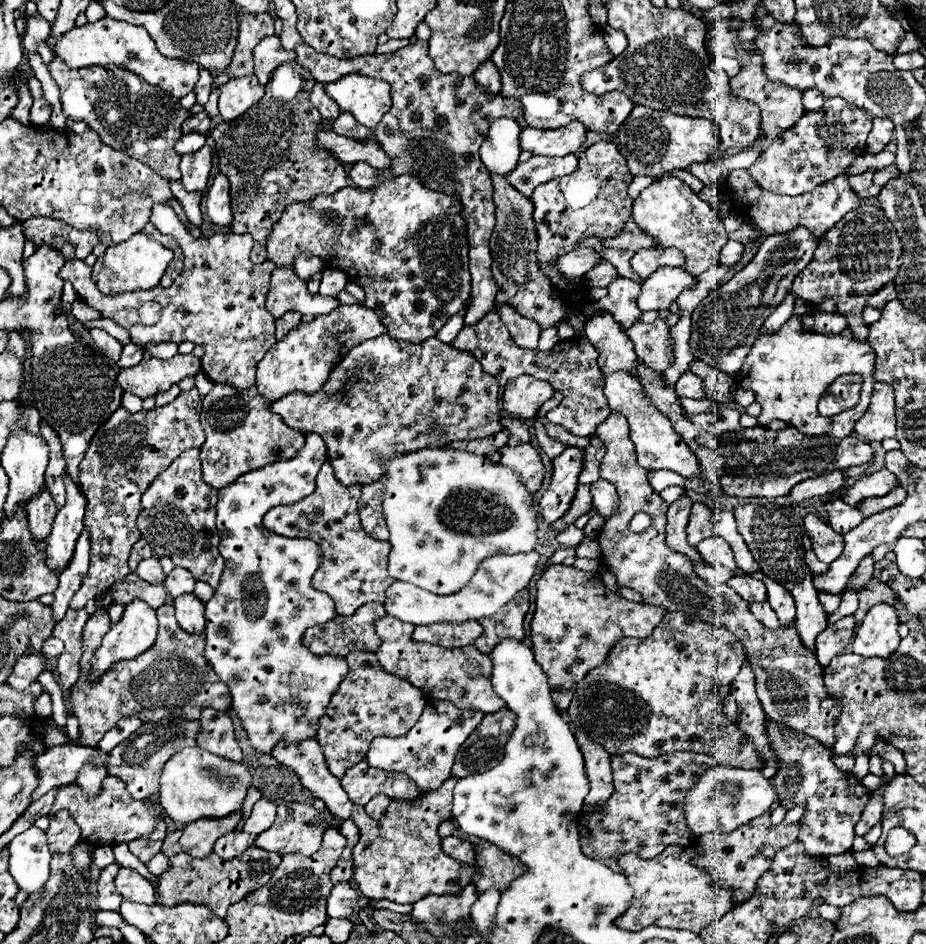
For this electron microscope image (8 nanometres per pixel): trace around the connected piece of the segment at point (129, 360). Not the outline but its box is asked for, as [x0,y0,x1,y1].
[117,343,145,367]

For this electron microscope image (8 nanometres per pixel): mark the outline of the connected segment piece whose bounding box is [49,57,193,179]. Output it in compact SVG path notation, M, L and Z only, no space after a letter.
M55 57L49 63L49 73L53 75L55 83L59 85L61 91L61 101L63 101L63 111L69 119L73 121L85 121L99 137L105 145L119 149L123 153L127 153L129 157L149 165L151 169L155 169L157 173L161 173L161 177L165 179L179 179L181 171L179 171L179 161L181 155L175 151L175 143L183 133L181 133L181 123L191 117L193 113L183 109L179 99L171 97L169 93L165 93L161 87L157 85L149 85L147 81L141 81L139 75L129 73L117 65L109 65L109 67L83 67L83 69L71 69L67 67L59 57Z

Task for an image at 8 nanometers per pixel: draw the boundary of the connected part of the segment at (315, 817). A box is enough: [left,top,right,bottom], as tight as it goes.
[255,803,343,857]

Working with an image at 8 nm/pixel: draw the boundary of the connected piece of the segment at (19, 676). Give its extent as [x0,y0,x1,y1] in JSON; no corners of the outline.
[7,655,47,689]

